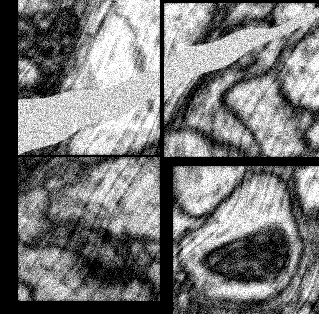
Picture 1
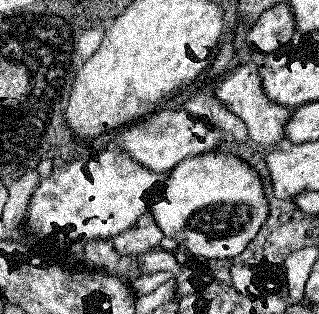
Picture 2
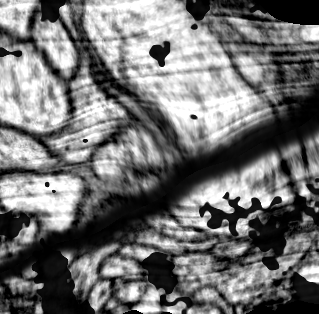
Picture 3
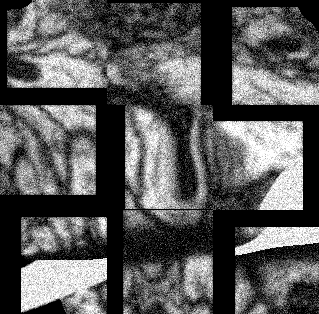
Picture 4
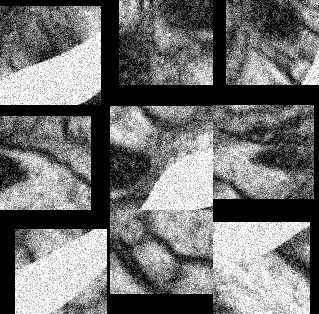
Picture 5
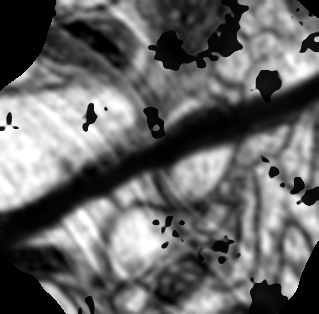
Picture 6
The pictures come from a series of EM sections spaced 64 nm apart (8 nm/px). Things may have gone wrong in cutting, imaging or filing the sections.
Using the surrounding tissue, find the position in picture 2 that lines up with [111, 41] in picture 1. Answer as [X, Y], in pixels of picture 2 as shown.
[102, 68]

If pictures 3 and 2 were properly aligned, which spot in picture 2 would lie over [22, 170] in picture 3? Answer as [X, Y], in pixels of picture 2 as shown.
[305, 149]

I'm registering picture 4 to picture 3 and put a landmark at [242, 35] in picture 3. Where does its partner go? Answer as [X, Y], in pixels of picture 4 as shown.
[265, 49]

